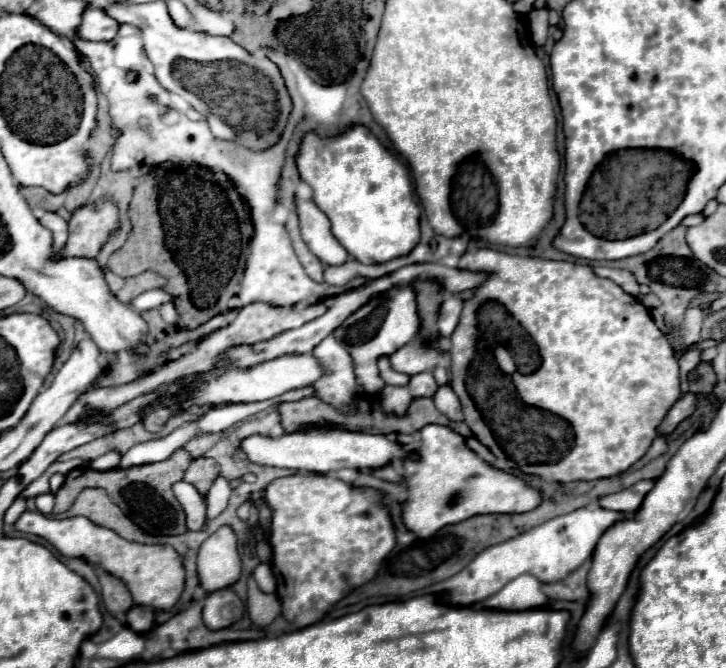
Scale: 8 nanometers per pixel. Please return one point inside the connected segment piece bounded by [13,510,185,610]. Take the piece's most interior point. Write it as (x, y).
(154, 575)

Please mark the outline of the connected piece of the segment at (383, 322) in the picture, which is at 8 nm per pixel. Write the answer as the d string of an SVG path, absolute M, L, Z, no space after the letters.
M403 286L403 290L387 290L387 294L379 294L379 298L367 302L363 310L355 310L355 314L351 314L351 318L347 318L347 322L343 322L343 326L339 326L339 330L333 334L341 346L347 348L355 362L357 384L363 386L365 394L379 394L385 382L379 376L377 358L395 352L419 334L419 308L413 286Z

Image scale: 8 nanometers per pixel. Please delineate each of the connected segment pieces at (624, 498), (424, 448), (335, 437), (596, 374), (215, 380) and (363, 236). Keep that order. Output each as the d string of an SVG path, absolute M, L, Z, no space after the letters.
M643 480L643 482L637 482L637 484L625 488L625 490L621 490L621 492L601 496L601 498L599 498L599 506L607 508L607 510L617 510L617 512L633 514L633 512L641 506L645 494L647 494L651 488L653 488L653 482L645 482L645 480Z
M425 426L421 430L421 446L415 450L419 458L405 458L403 462L403 476L409 488L409 498L403 504L403 522L405 526L415 532L419 538L429 538L437 530L449 524L459 524L477 514L523 514L535 510L541 500L543 492L539 488L529 486L523 478L519 478L513 470L499 470L481 460L471 448L467 448L465 438L451 430L449 426Z
M339 428L301 430L293 434L283 434L279 438L253 434L245 438L239 448L257 466L279 466L279 468L291 468L303 472L317 472L317 474L325 474L341 468L379 468L385 466L393 456L403 456L401 446L397 442L387 440L381 434L377 436L377 434L351 432Z
M479 248L477 252L465 252L459 258L459 268L499 274L499 282L487 282L487 288L477 288L475 298L465 302L461 320L451 334L451 388L457 392L465 422L477 440L499 460L507 460L491 430L487 430L465 384L467 366L471 366L479 344L475 314L483 302L495 300L507 306L515 320L529 332L541 356L539 370L523 375L518 372L508 347L500 345L493 350L499 368L511 377L523 402L543 410L555 410L555 414L569 420L575 432L571 454L563 462L555 462L555 466L525 464L513 468L549 482L573 482L615 476L643 458L667 410L681 394L679 364L671 352L671 342L655 326L649 310L615 282L597 278L589 266Z
M283 354L279 358L259 362L249 368L213 368L209 372L197 374L191 384L181 386L175 392L167 392L159 396L151 406L143 408L141 422L149 432L159 432L171 416L183 412L191 406L223 406L223 404L237 404L237 402L257 402L281 396L291 390L299 390L305 386L313 386L323 376L323 366L313 354Z
M353 124L337 136L319 136L315 130L305 132L299 142L295 164L301 180L311 186L315 204L327 214L331 222L331 234L355 260L363 264L387 262L407 254L419 242L421 210L413 196L409 170L379 142L379 138L367 126Z

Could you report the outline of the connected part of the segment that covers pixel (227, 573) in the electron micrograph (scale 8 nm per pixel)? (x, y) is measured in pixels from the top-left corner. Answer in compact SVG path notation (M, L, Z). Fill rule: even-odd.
M221 526L199 548L197 572L203 588L215 592L235 584L241 576L237 536L231 526Z

